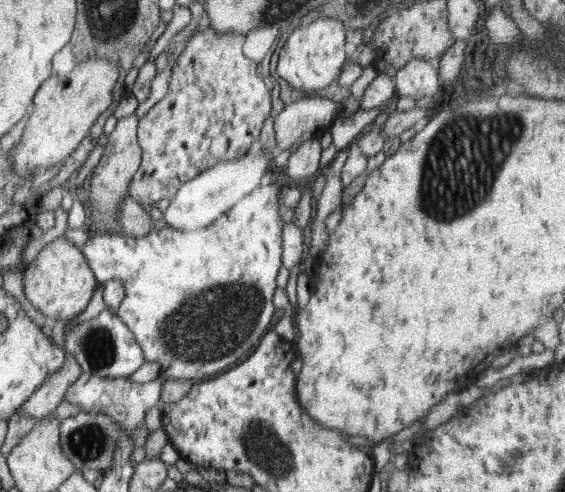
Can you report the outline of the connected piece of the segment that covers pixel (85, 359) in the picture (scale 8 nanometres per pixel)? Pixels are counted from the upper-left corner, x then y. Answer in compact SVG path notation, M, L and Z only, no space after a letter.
M104 309L91 320L76 323L65 336L66 353L71 354L81 369L91 377L129 378L145 362L143 350L132 331L117 312Z

